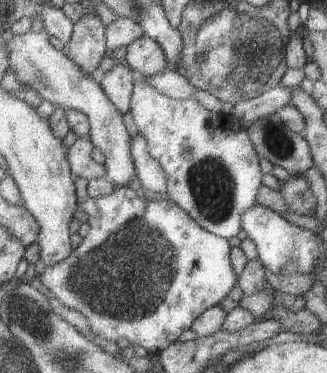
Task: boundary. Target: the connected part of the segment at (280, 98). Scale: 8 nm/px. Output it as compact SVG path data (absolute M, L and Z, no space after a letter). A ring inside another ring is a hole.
M300 84L292 88L278 85L263 92L260 96L237 102L232 110L232 115L247 129L255 120L278 113L290 104L294 88L300 88Z

